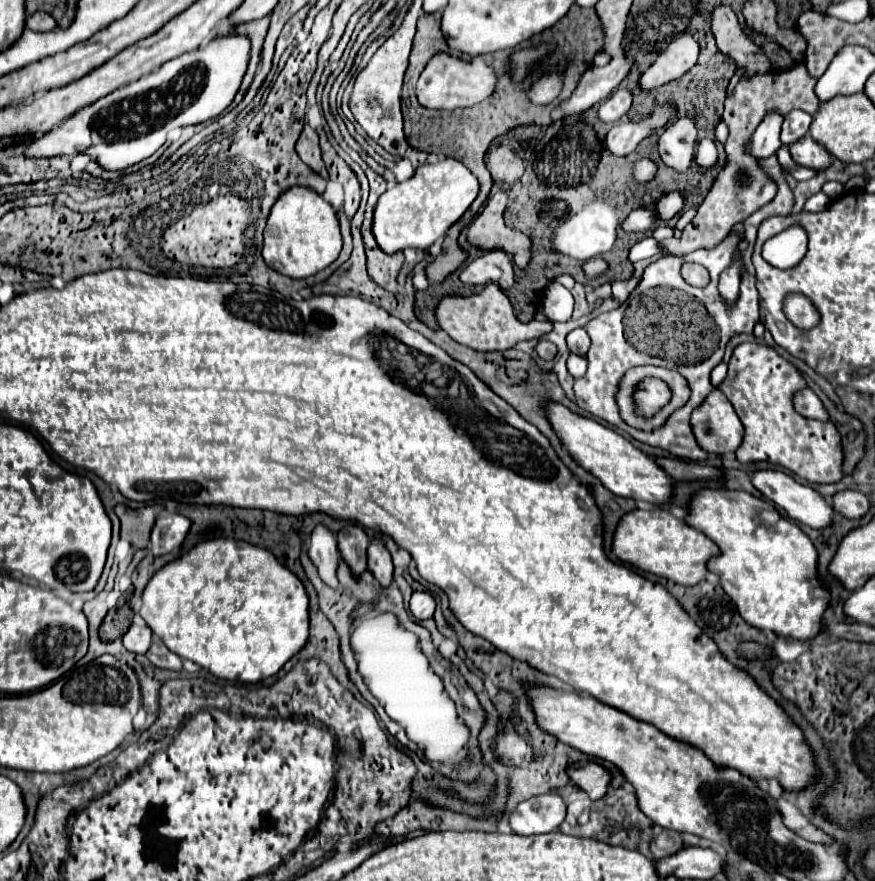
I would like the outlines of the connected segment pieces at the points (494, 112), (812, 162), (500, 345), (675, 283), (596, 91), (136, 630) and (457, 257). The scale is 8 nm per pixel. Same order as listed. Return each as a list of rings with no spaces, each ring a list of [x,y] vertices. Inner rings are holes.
[[[410,61],[406,77],[404,77],[404,89],[402,89],[402,115],[404,115],[404,133],[412,149],[436,153],[444,157],[452,157],[460,163],[464,163],[472,175],[478,179],[480,185],[492,185],[492,177],[484,165],[484,153],[488,151],[490,143],[498,135],[506,135],[510,129],[518,125],[550,125],[550,111],[560,103],[560,99],[554,99],[548,105],[534,105],[528,99],[528,85],[510,85],[506,79],[500,79],[500,87],[494,89],[494,95],[490,95],[484,103],[472,107],[472,109],[460,109],[460,111],[432,111],[422,109],[414,95],[416,79],[420,77],[426,61]]]
[[[802,137],[800,141],[788,145],[792,159],[798,165],[810,167],[810,169],[828,169],[832,165],[832,157],[830,153],[816,141],[812,141],[812,137]]]
[[[488,283],[480,293],[476,295],[448,295],[436,305],[436,321],[440,329],[444,329],[454,341],[460,345],[466,345],[476,351],[504,351],[514,347],[520,341],[536,339],[552,331],[550,323],[540,323],[540,321],[530,321],[522,323],[516,319],[514,309],[506,293],[494,285]]]
[[[732,235],[732,237],[726,237],[716,249],[698,249],[684,257],[674,257],[674,255],[660,257],[656,263],[650,263],[646,267],[640,285],[634,289],[634,293],[628,297],[626,303],[622,303],[616,311],[608,311],[608,313],[594,317],[586,325],[586,331],[592,339],[592,347],[588,351],[590,363],[588,363],[586,375],[582,379],[576,379],[573,386],[576,403],[580,409],[588,411],[590,415],[594,415],[598,419],[608,421],[614,427],[624,429],[626,433],[630,433],[634,439],[638,439],[642,443],[666,449],[674,457],[708,459],[708,453],[704,449],[700,449],[700,445],[696,443],[696,437],[690,427],[690,415],[704,401],[704,397],[714,389],[710,383],[710,371],[722,361],[728,341],[734,335],[752,333],[752,327],[760,321],[756,279],[752,275],[746,273],[742,277],[740,299],[732,305],[732,309],[722,303],[722,299],[716,291],[718,277],[724,269],[730,267],[736,245],[738,245],[738,235]],[[684,259],[698,259],[698,265],[708,269],[710,283],[706,287],[698,289],[698,287],[688,285],[682,279],[680,267],[684,263]],[[656,287],[678,289],[678,291],[684,291],[686,295],[694,297],[698,301],[698,305],[704,305],[708,319],[714,325],[696,325],[696,319],[684,321],[684,317],[682,319],[664,319],[664,303],[660,303],[660,291],[650,291]],[[638,365],[660,365],[666,369],[680,371],[682,377],[690,385],[690,399],[686,401],[686,405],[676,409],[662,427],[656,427],[652,431],[640,431],[640,429],[626,425],[620,417],[620,409],[616,403],[618,385],[620,385],[624,373]]]
[[[614,57],[606,67],[592,67],[586,69],[572,93],[572,97],[568,101],[562,101],[554,111],[552,111],[552,119],[564,119],[568,115],[574,113],[582,113],[586,109],[590,109],[592,105],[596,105],[598,101],[606,99],[612,89],[628,75],[632,67],[632,61],[628,61],[626,57]]]
[[[134,615],[134,621],[130,625],[130,629],[126,631],[124,639],[124,647],[136,655],[144,655],[150,647],[152,641],[152,631],[150,627],[144,623],[144,619],[140,615]]]
[[[464,213],[464,217],[460,217],[460,221],[456,225],[452,225],[452,229],[448,231],[444,245],[442,245],[442,253],[426,269],[426,275],[430,281],[444,281],[468,257],[468,253],[464,249],[460,249],[458,237],[460,237],[460,231],[470,223],[470,217],[476,217],[476,213]]]

